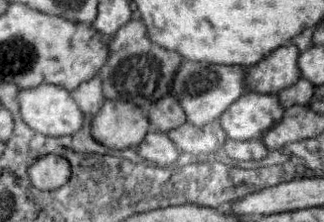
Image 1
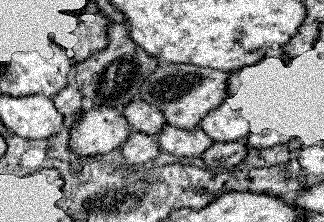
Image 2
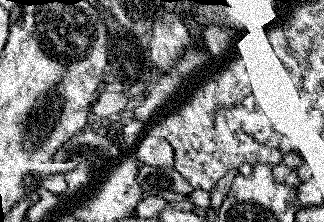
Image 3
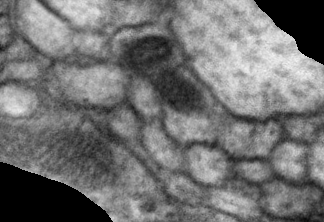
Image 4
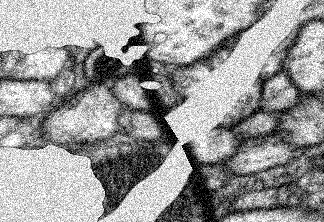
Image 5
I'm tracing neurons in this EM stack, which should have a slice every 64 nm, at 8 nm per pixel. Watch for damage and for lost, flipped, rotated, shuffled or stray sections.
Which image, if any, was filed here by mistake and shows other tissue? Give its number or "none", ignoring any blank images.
3

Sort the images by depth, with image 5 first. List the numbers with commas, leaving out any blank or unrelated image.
5, 4, 2, 1

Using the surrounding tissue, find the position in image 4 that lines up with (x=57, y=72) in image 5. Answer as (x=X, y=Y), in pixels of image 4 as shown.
(x=80, y=24)

